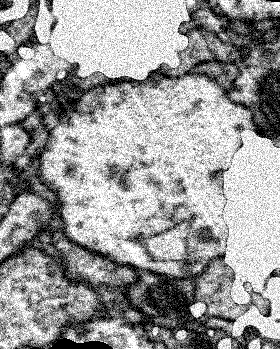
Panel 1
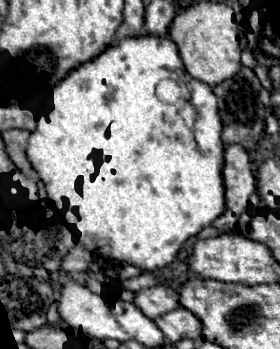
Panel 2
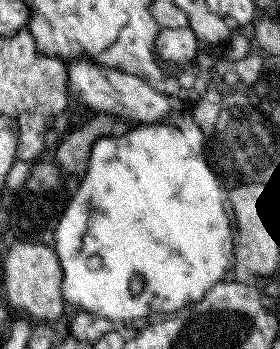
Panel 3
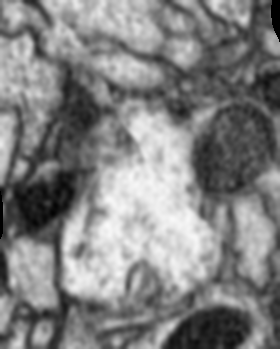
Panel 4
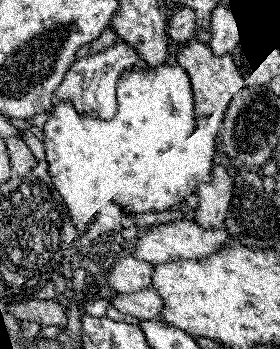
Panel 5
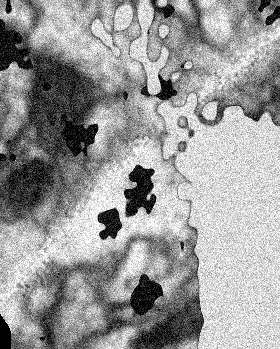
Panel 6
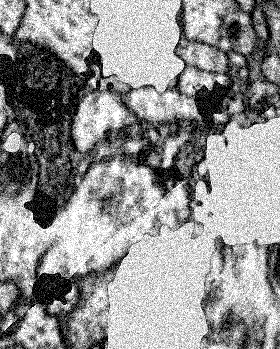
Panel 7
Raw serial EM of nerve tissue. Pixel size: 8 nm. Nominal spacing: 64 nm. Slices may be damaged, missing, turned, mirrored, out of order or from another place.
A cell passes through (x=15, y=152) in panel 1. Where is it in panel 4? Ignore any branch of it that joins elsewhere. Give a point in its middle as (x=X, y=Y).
(x=184, y=53)

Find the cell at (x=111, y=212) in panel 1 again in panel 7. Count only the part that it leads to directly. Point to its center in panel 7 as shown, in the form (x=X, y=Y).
(x=120, y=202)

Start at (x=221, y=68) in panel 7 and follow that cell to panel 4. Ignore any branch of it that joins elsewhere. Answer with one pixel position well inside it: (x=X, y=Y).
(x=176, y=22)

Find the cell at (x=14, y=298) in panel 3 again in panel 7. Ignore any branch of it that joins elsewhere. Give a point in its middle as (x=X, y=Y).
(x=15, y=252)

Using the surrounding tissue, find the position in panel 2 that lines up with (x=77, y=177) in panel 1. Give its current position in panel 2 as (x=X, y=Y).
(x=168, y=230)

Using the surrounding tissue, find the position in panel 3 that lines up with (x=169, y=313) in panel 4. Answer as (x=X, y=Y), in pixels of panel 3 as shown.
(x=169, y=316)

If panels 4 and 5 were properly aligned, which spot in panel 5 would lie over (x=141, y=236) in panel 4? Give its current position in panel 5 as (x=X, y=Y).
(x=118, y=144)

